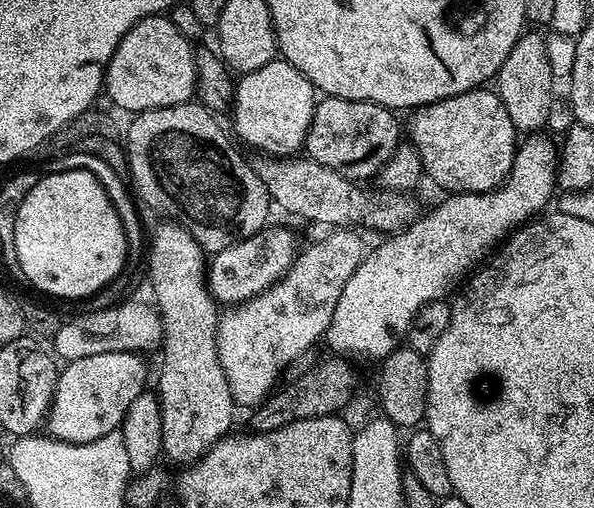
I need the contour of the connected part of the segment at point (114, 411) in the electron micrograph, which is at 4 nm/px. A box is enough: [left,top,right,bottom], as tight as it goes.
[45,352,148,444]

